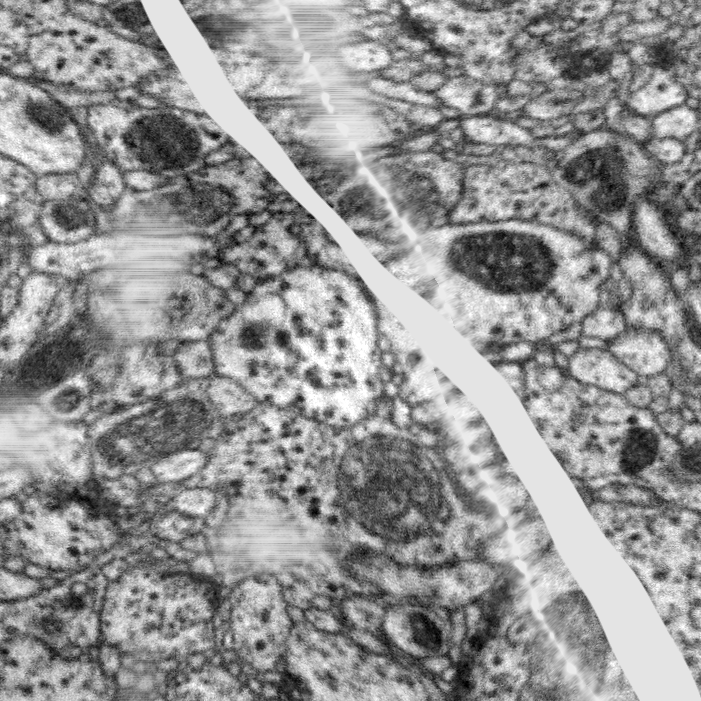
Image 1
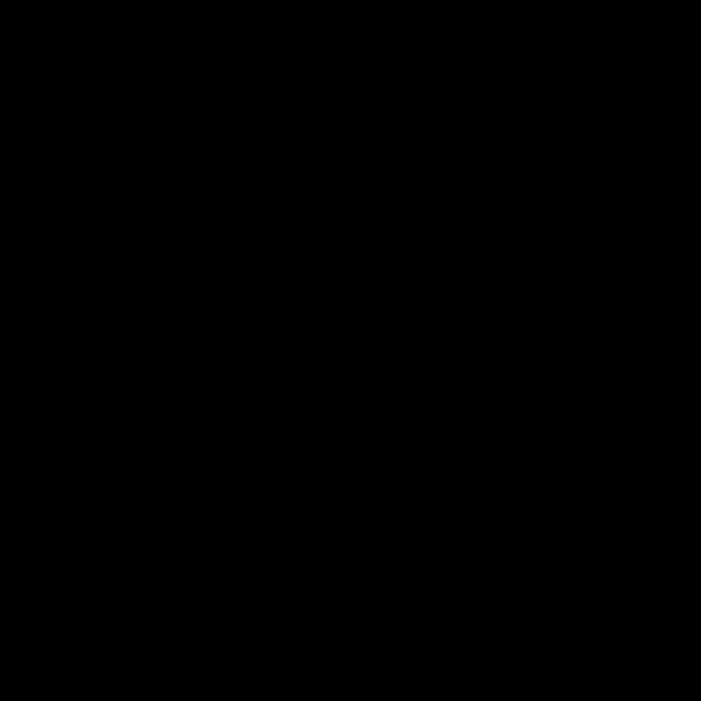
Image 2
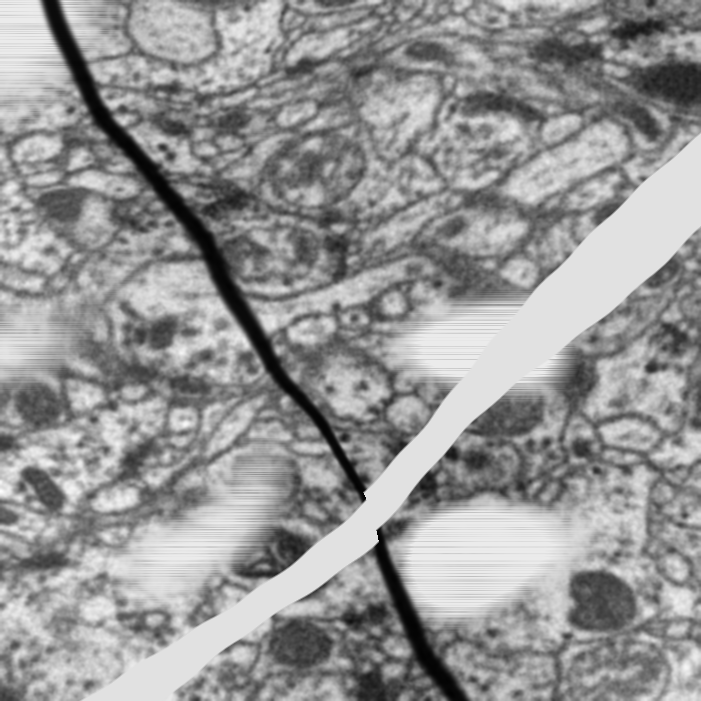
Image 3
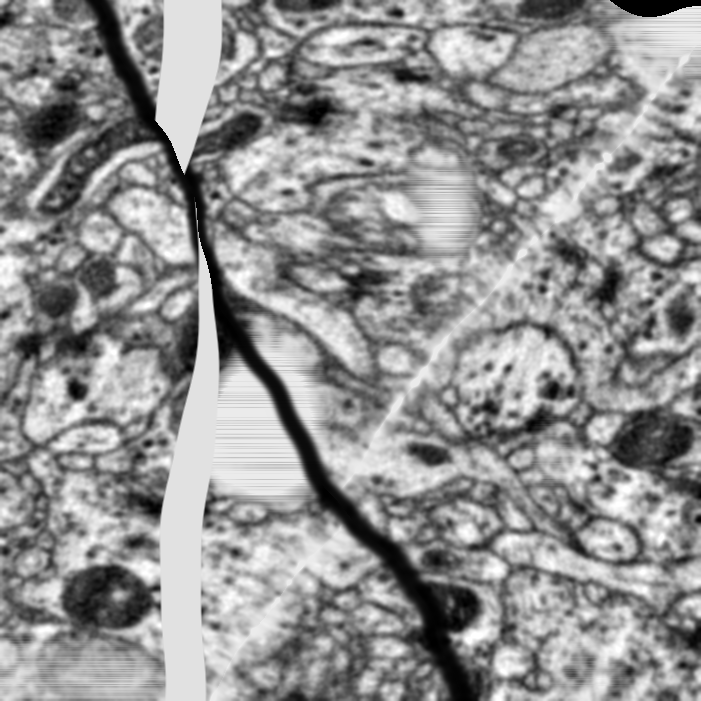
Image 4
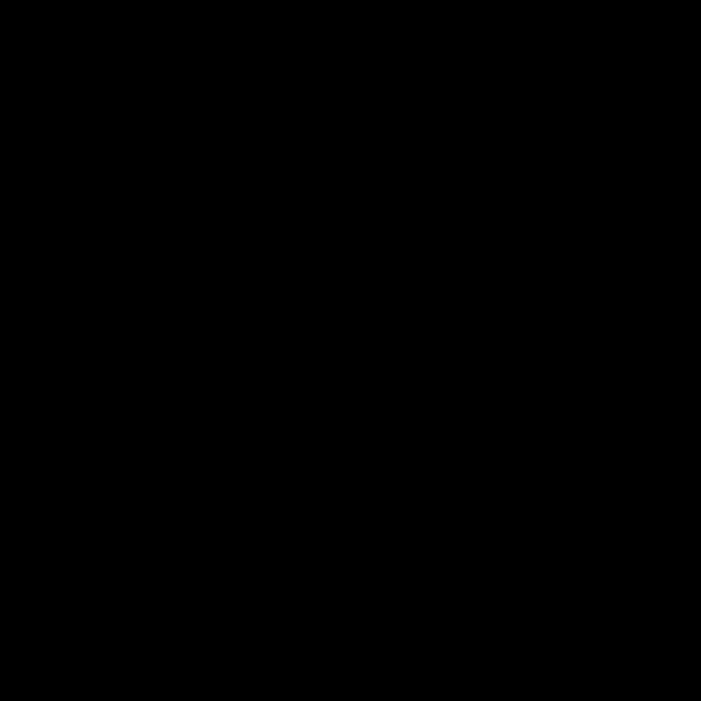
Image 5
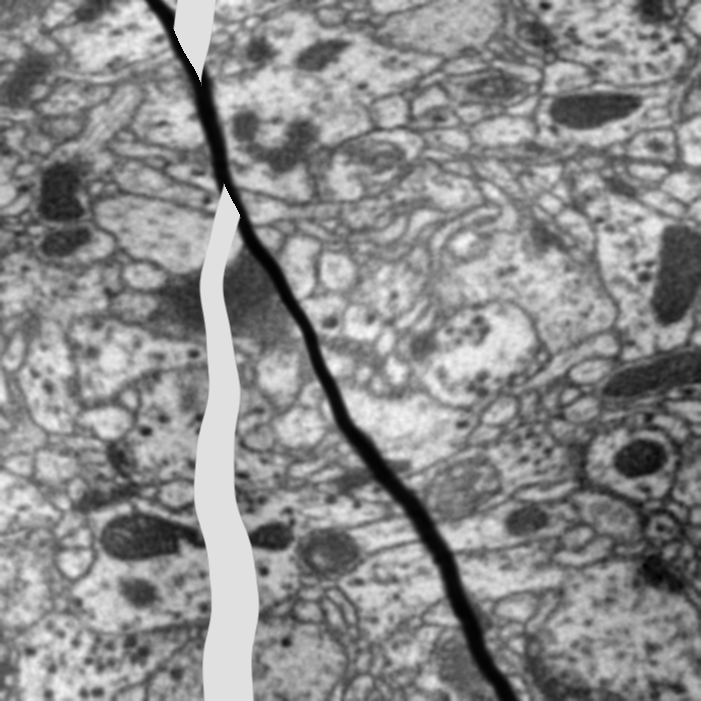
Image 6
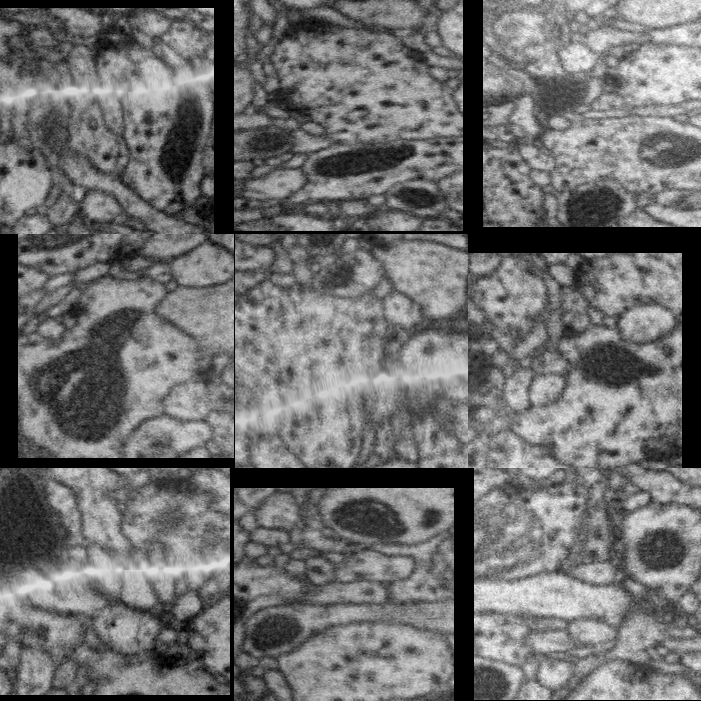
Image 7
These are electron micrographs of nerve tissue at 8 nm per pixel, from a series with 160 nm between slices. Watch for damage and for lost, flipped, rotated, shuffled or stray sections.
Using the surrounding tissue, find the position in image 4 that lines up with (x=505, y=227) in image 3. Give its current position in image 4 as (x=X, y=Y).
(x=186, y=261)

